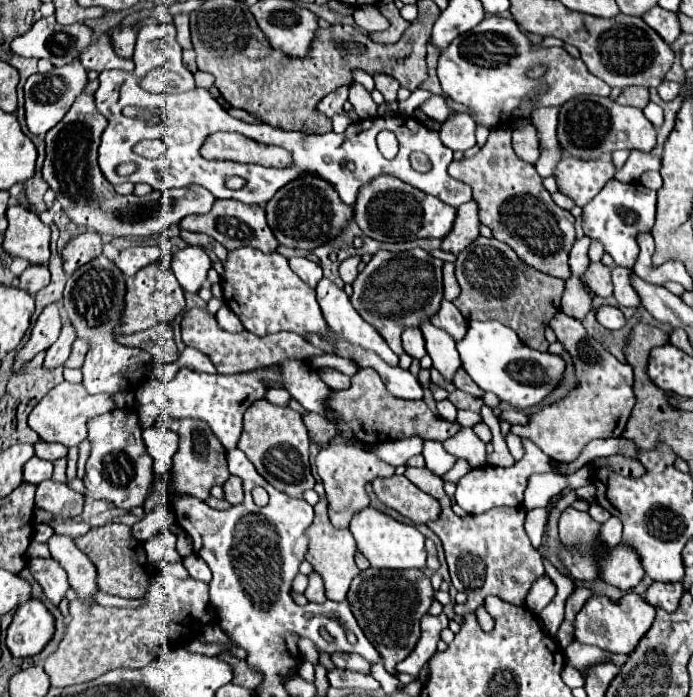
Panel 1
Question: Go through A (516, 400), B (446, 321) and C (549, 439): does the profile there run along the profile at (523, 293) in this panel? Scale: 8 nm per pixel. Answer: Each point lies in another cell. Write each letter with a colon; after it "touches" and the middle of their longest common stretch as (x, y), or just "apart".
A: touches (512, 329)
B: touches (459, 310)
C: touches (552, 317)

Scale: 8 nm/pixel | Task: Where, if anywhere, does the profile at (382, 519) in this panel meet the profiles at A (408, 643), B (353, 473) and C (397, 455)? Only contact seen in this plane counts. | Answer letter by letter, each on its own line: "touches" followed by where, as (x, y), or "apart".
A: touches (397, 569)
B: touches (356, 513)
C: apart

